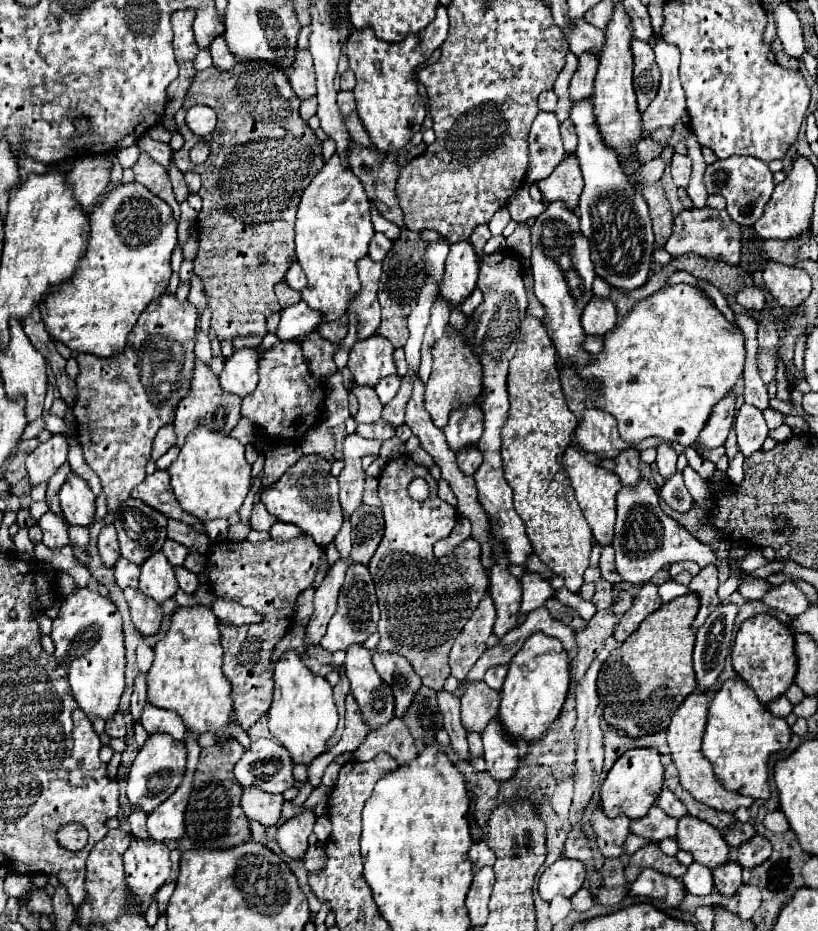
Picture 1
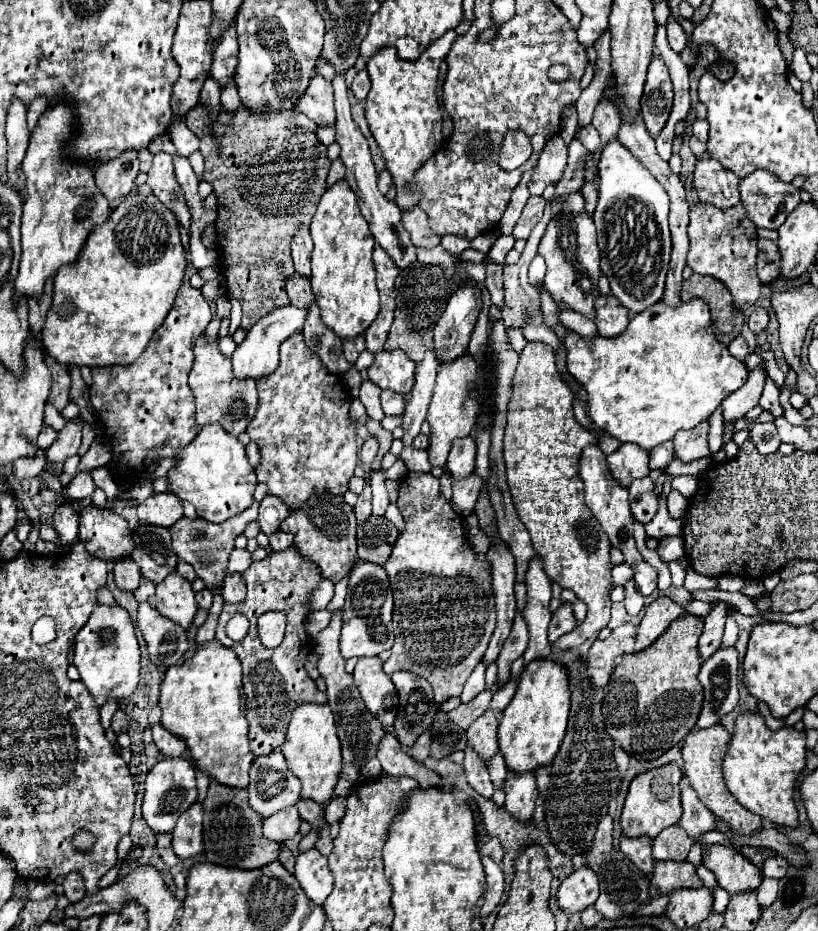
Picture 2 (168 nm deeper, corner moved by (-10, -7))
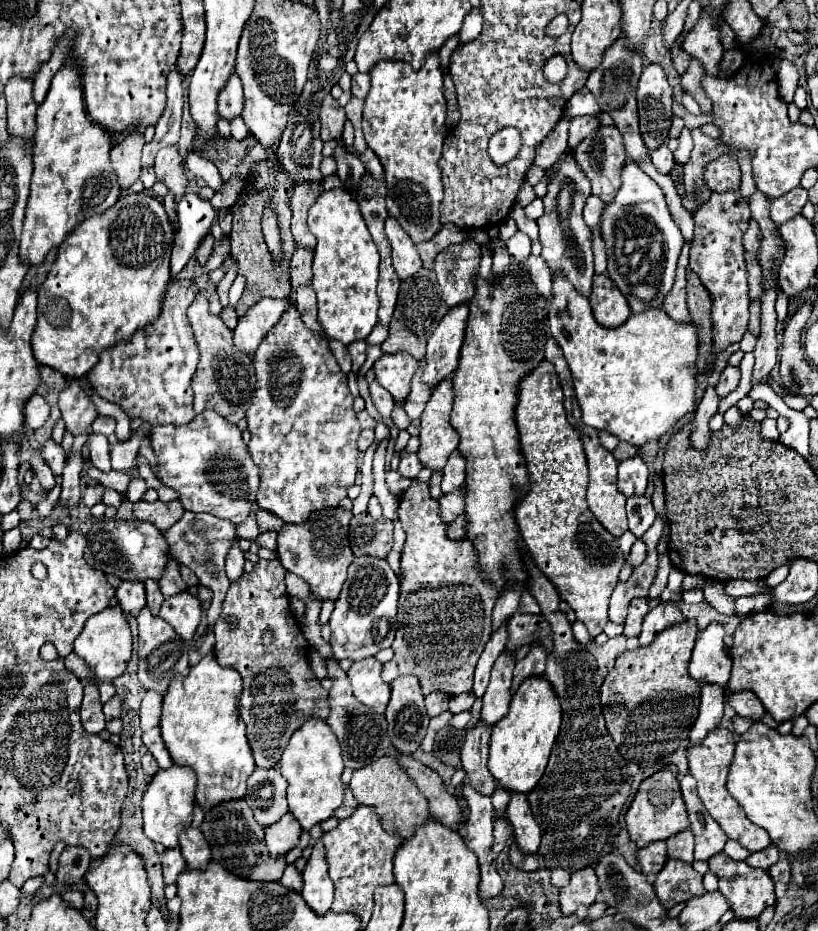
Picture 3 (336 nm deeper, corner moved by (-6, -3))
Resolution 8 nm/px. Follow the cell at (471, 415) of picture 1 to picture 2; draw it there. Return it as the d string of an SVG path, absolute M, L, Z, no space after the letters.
M471 436L455 438L451 452L447 460L447 470L453 474L453 480L469 476L475 470L475 458L477 458L477 444Z

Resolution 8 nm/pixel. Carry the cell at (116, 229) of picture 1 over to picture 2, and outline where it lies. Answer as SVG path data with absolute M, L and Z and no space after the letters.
M153 194L127 196L91 236L79 254L79 260L55 274L53 306L43 328L43 348L57 362L69 366L127 366L133 364L155 328L165 320L185 274L185 252L179 236L179 222Z

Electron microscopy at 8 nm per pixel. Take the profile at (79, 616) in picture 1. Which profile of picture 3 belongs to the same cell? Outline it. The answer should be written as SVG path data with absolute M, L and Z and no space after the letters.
M107 606L105 610L87 618L83 632L75 640L75 654L81 656L89 668L95 672L95 682L113 682L127 668L131 658L131 630L127 618L119 606Z

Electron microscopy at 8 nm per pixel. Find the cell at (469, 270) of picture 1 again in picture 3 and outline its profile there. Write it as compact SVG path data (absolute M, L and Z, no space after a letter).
M467 304L451 308L427 342L427 356L421 380L431 390L437 388L443 380L451 378L453 372L457 370L467 316L469 316Z

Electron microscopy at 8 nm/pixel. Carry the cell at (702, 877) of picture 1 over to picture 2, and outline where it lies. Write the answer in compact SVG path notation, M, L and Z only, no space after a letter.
M715 884L711 888L711 896L713 896L713 910L715 912L723 912L729 904L729 898L731 898L731 894L725 888L721 888L719 884Z

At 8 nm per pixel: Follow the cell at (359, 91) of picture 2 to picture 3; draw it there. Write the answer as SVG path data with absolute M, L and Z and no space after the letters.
M357 72L357 74L353 76L353 86L351 86L353 96L357 96L357 98L365 98L367 92L369 92L369 88L371 88L371 78L369 78L369 74L361 74L361 72Z

